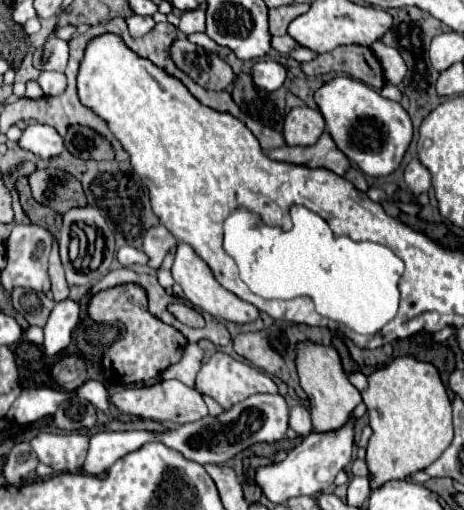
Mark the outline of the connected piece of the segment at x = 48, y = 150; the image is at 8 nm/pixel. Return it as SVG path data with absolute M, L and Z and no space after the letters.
M28 124L22 130L18 146L22 150L28 150L28 152L40 156L42 160L54 158L64 150L62 136L56 134L56 130L52 130L52 126L44 126L44 124Z

